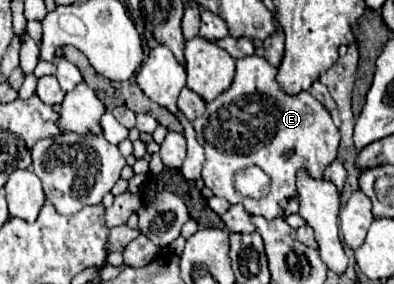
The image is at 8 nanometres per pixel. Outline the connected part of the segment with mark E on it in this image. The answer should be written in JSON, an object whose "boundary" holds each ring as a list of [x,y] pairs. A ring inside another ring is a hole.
{"boundary":[[[261,56],[237,60],[237,74],[231,88],[209,102],[203,116],[191,122],[199,144],[205,148],[205,186],[229,204],[243,204],[249,214],[259,214],[267,220],[283,216],[281,202],[297,196],[297,170],[305,168],[313,178],[321,178],[325,168],[337,158],[339,148],[339,130],[323,104],[309,92],[287,96],[281,92],[275,74],[277,68]],[[253,164],[271,176],[271,190],[261,200],[245,198],[233,188],[235,172]]]}

